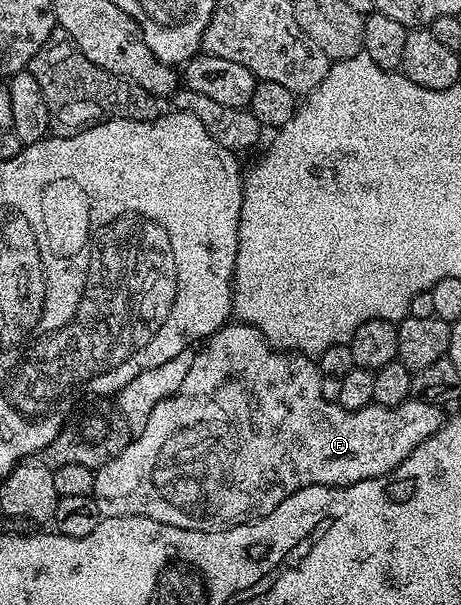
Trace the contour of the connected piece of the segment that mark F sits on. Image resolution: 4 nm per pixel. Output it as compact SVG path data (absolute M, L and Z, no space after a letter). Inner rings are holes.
M240 322L226 323L212 336L204 341L205 349L198 351L191 362L191 368L179 390L171 397L159 401L151 412L147 428L142 433L134 435L114 460L109 460L102 468L96 469L97 477L93 487L93 500L99 506L102 517L107 516L142 516L155 522L163 522L177 528L190 528L207 532L232 526L246 518L260 518L279 506L287 498L291 498L299 490L311 486L327 486L328 488L343 488L347 484L363 482L376 476L386 476L394 472L401 463L414 452L422 442L431 438L443 426L442 409L425 400L410 398L404 404L394 408L384 408L381 404L368 404L363 410L344 412L341 405L323 398L320 379L315 378L315 364L308 356L296 352L278 350L265 343L260 332L247 324Z

